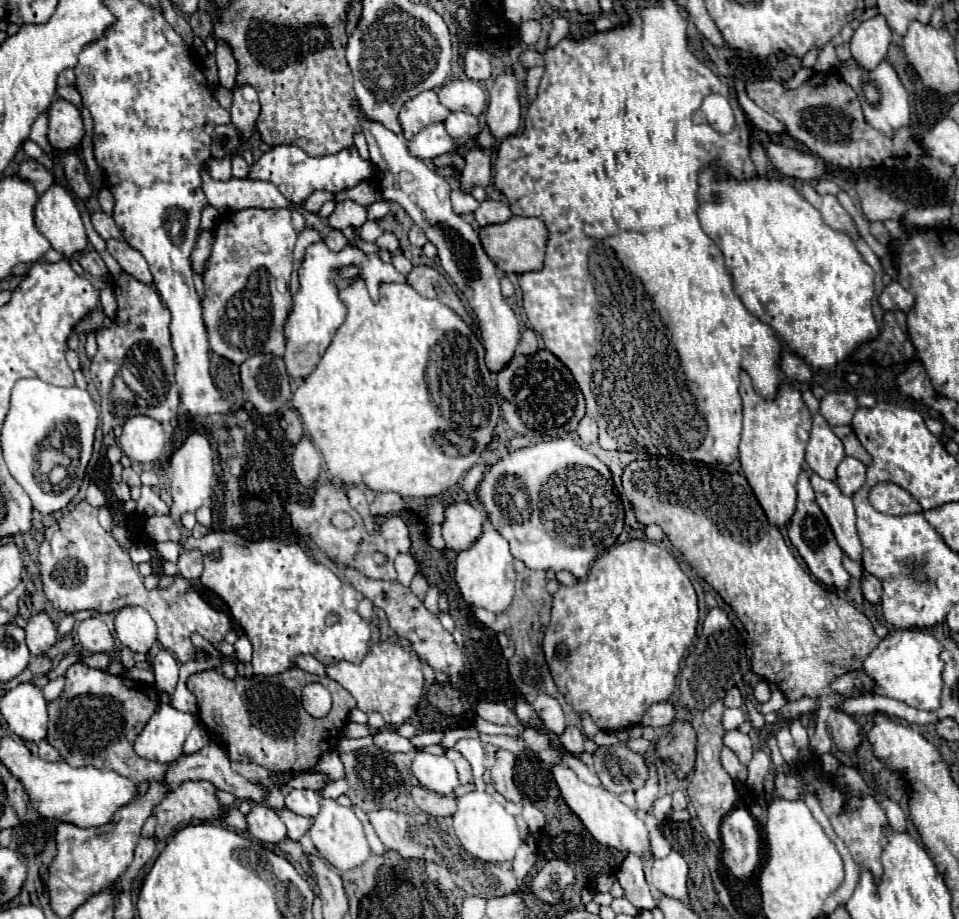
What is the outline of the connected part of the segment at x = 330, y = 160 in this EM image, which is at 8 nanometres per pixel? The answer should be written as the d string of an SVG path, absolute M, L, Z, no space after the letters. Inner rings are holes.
M277 145L271 147L267 153L261 155L261 159L251 167L251 179L271 181L285 199L293 203L305 201L313 191L331 191L339 193L343 189L355 187L359 181L377 181L377 169L371 161L361 159L355 145L341 149L335 155L327 157L309 157L301 149L293 145Z

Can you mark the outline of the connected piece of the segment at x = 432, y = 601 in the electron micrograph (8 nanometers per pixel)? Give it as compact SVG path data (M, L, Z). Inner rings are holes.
M429 587L429 591L427 591L427 597L425 597L425 607L433 613L433 615L437 615L439 617L439 605L437 605L437 599L439 599L439 591L435 589L435 587Z

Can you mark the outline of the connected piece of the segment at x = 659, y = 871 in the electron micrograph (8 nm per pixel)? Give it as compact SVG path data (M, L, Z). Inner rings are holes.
M671 851L665 859L655 859L649 867L649 883L661 891L663 895L671 897L671 899L681 899L687 901L687 863L685 859L677 853Z

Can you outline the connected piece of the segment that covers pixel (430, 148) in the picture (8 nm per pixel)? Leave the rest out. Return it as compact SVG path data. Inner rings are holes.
M433 123L425 129L421 129L409 143L409 153L419 159L435 159L443 153L449 153L455 149L453 137L445 131L443 123Z

